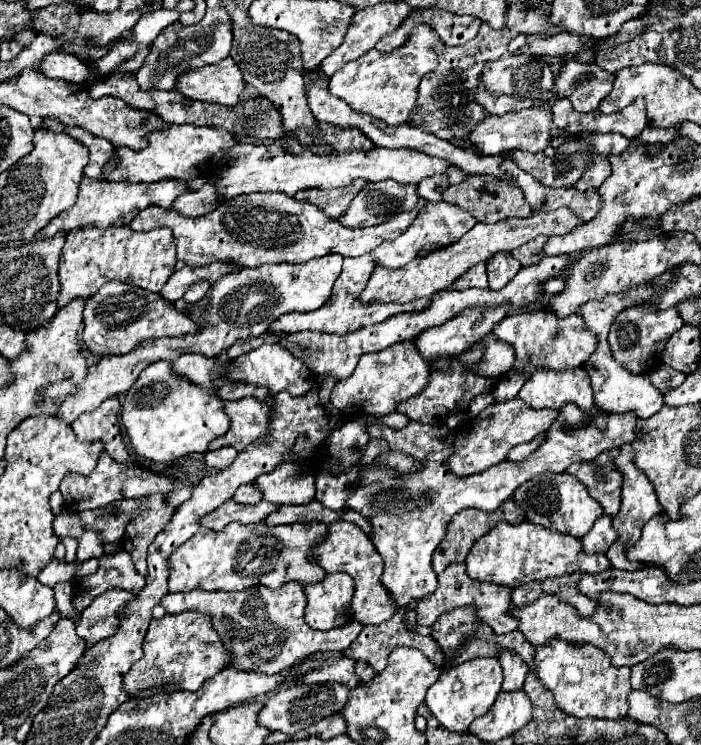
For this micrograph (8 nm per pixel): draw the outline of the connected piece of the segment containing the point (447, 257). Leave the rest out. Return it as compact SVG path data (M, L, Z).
M556 209L550 213L532 213L526 219L508 219L508 221L498 221L498 223L476 223L464 237L462 241L448 245L444 249L432 251L426 257L416 257L408 265L396 271L388 271L384 267L376 267L374 273L370 275L370 281L366 283L366 289L362 291L362 303L410 303L418 301L422 297L432 297L436 291L448 289L458 277L462 277L470 267L474 267L480 261L488 261L500 251L512 251L538 235L564 235L570 233L576 225L580 225L570 209Z

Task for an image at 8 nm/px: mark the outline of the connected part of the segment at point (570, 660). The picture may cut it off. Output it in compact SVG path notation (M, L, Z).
M554 637L546 645L534 647L532 673L552 693L558 709L574 717L618 719L626 717L628 693L630 693L630 667L614 667L610 655L602 649L586 643L574 645Z

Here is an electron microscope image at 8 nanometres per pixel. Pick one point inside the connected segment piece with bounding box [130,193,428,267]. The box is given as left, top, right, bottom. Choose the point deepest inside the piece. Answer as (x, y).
(252, 230)

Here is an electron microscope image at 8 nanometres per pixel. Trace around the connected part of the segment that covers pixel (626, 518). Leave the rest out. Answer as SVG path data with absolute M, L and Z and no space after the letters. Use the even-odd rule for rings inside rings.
M630 445L616 447L616 449L612 449L610 453L612 453L612 457L614 457L616 467L620 469L620 473L622 473L622 477L624 477L624 485L622 485L622 507L620 507L618 515L612 519L612 525L614 525L614 531L618 533L618 539L610 545L610 549L606 551L606 557L616 569L626 571L634 571L634 569L640 569L640 567L644 569L646 565L640 565L638 561L630 561L630 559L626 557L626 549L640 539L640 533L642 533L642 527L646 525L646 521L650 521L652 517L662 515L662 505L658 505L658 497L656 497L654 487L650 485L648 477L642 475L642 471L638 471L636 465L632 463L632 449L630 449Z

